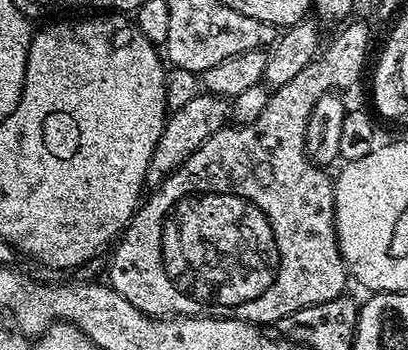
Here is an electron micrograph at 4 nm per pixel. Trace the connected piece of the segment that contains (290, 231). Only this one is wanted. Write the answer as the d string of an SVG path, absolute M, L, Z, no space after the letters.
M361 21L348 25L344 26L346 29L329 46L326 44L318 52L311 63L307 63L307 67L303 67L303 71L299 71L299 75L295 75L295 79L291 79L291 83L283 83L283 87L270 92L266 109L254 122L246 125L233 123L215 131L175 173L165 178L161 185L144 198L143 204L133 214L129 224L116 238L112 246L113 254L108 254L107 257L107 284L115 291L119 291L119 295L123 295L123 299L127 299L131 307L137 307L149 317L197 316L192 304L184 301L179 293L173 292L169 281L165 280L165 273L161 270L160 258L157 254L157 233L161 220L172 205L183 197L198 193L226 193L247 199L255 207L259 207L263 215L267 215L267 223L271 223L273 234L277 237L279 263L275 279L271 287L263 295L259 295L259 299L253 299L251 303L237 309L235 314L237 320L269 327L295 311L303 311L303 307L315 307L317 303L327 303L328 300L333 300L346 292L345 284L350 284L351 278L337 246L337 228L333 222L333 208L337 202L335 181L332 176L328 177L325 174L328 172L322 166L314 165L310 161L305 153L305 136L307 119L311 119L311 111L315 103L319 103L321 96L351 88L365 69L365 56L369 53L369 29Z

